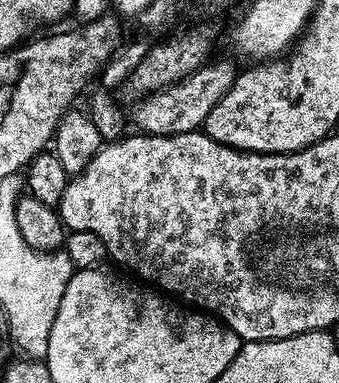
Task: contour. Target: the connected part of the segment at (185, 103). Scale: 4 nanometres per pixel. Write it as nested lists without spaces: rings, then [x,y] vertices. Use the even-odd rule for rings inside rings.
[[[230,60],[207,62],[196,69],[191,76],[186,76],[167,88],[151,92],[141,97],[134,108],[134,124],[139,133],[151,136],[175,136],[201,129],[206,123],[208,114],[212,114],[212,106],[232,90],[236,67]]]

